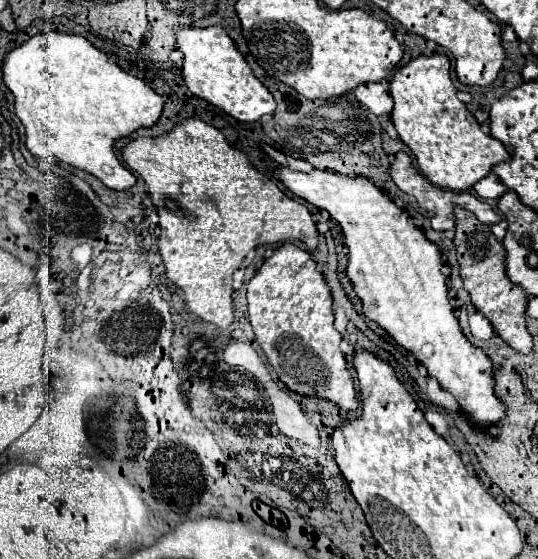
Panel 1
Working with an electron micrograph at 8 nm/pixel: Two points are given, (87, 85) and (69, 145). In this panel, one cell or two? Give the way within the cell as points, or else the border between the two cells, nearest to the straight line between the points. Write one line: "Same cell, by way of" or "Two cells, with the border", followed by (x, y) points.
Same cell, by way of (93, 90)

